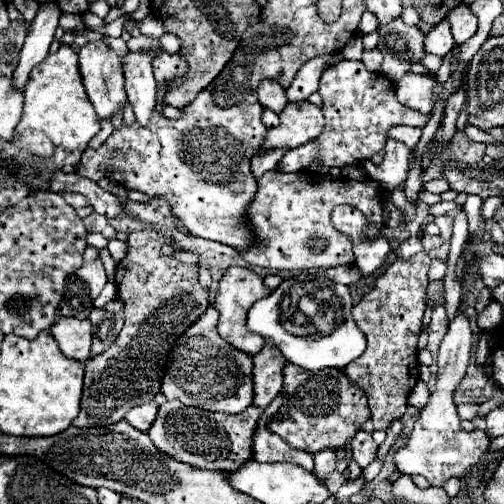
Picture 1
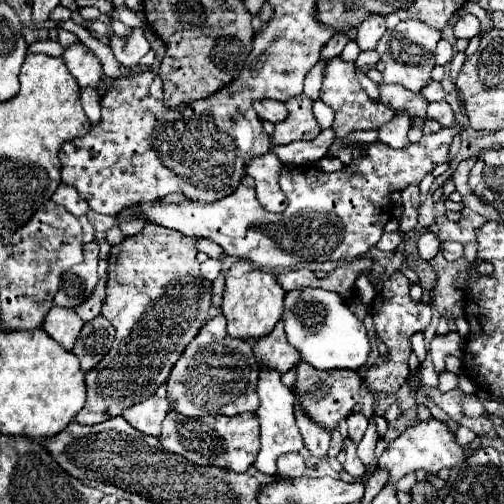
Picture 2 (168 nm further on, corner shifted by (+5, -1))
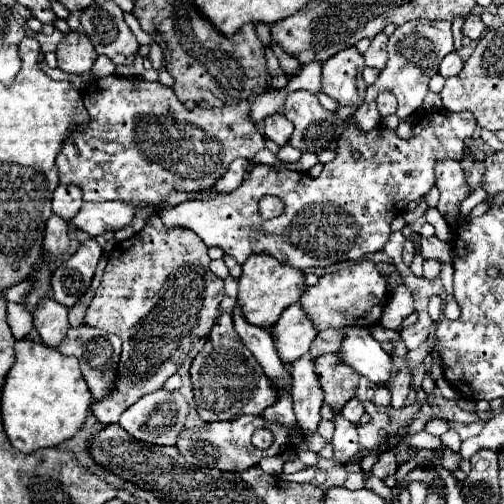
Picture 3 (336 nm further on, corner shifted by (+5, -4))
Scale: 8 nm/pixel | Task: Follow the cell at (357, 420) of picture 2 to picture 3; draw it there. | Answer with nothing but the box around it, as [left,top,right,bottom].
[341,397,365,423]

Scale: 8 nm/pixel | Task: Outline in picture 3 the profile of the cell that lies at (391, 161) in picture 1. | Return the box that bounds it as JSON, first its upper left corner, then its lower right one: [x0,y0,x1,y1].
[353,19,453,129]

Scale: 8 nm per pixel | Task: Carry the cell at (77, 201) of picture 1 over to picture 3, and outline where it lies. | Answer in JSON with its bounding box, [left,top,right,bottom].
[53,185,83,221]

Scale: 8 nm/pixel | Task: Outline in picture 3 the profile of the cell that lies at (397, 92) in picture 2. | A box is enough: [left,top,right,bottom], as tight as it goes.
[376,93,397,117]

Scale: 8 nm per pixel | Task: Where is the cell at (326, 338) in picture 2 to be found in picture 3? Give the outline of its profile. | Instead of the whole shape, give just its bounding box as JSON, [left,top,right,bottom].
[339,327,393,383]

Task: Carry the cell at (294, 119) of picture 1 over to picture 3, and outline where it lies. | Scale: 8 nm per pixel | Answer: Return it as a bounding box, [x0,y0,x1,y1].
[283,91,347,155]

